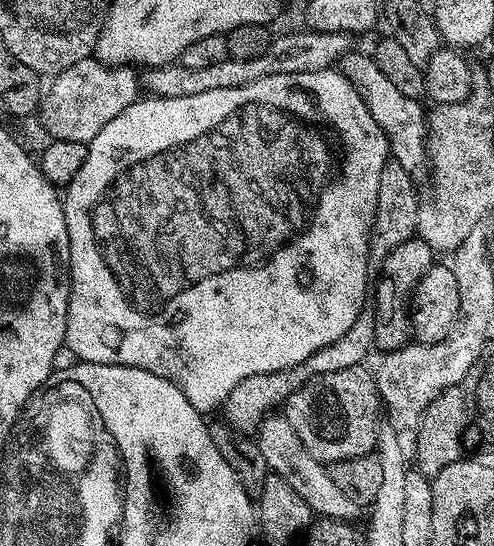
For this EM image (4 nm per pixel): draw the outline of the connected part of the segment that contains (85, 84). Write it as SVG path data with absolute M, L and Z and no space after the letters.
M95 56L74 63L74 67L66 67L66 71L55 74L51 78L52 86L47 86L38 106L38 117L44 120L44 129L52 139L70 139L71 141L90 142L114 115L122 115L126 107L133 105L142 93L142 77L135 68L127 65L104 65Z

